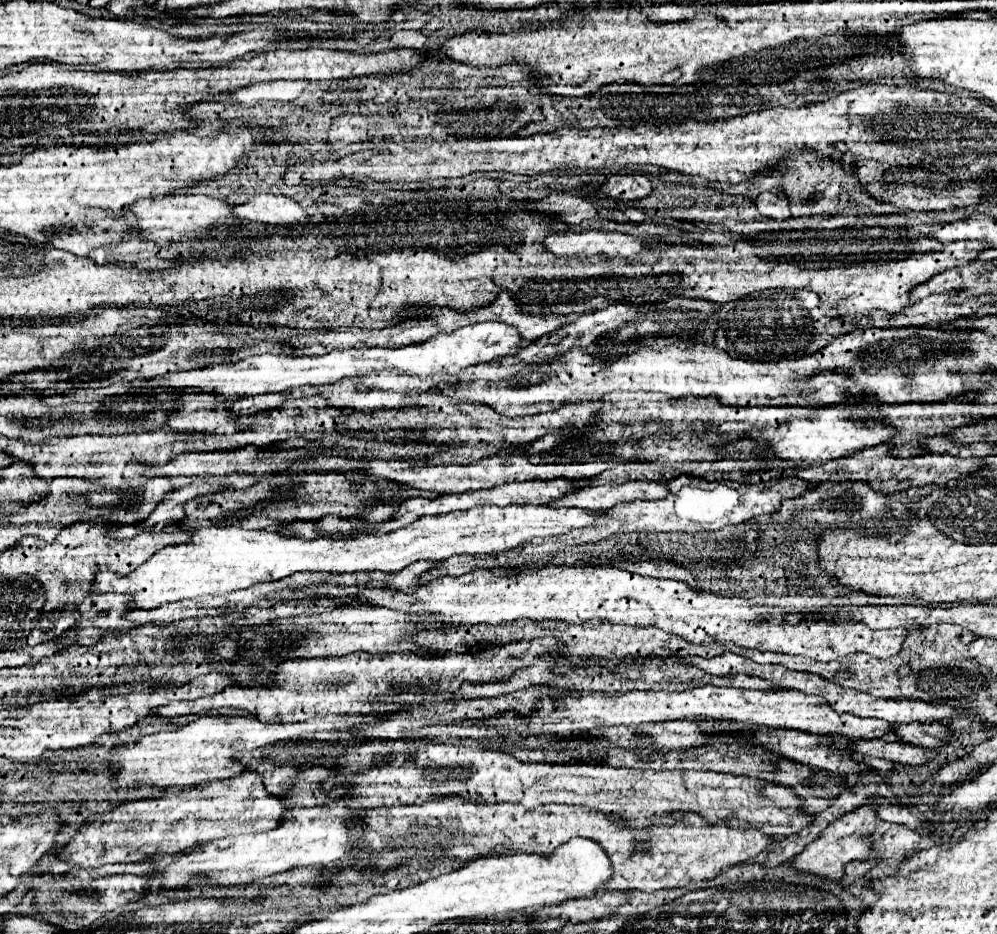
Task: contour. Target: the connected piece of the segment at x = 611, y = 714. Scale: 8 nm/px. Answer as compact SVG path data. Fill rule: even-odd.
M702 686L684 692L624 692L624 694L604 694L592 692L588 696L564 696L564 700L552 700L552 696L542 696L536 702L536 708L530 716L520 716L514 710L504 714L474 720L472 724L480 726L496 726L508 728L510 734L532 736L532 734L554 734L566 736L568 732L592 730L600 726L636 726L644 722L664 722L664 720L694 720L694 718L710 718L710 720L734 720L742 722L748 728L788 728L802 730L810 734L838 734L848 736L852 740L874 740L892 734L894 724L876 718L860 718L854 714L834 712L828 700L822 696L808 696L798 690L780 690L780 692L762 692L762 690L736 690L736 688L718 688L718 686Z

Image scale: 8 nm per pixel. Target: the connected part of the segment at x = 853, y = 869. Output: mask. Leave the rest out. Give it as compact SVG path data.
M866 860L866 862L852 862L846 864L844 868L844 876L840 878L840 884L852 892L856 898L860 898L866 906L872 904L876 900L874 890L870 888L870 882L864 880L864 874L876 866L876 860Z

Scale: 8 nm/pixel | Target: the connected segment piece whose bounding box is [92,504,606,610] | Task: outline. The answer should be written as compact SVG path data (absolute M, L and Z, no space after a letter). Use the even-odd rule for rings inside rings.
M476 506L466 512L450 512L440 516L422 516L416 522L398 528L390 534L362 534L348 540L334 540L334 538L318 538L318 540L304 540L304 538L284 538L278 536L272 530L242 530L236 526L212 526L212 528L200 528L192 532L192 538L184 544L166 546L158 552L154 552L142 566L138 566L130 574L116 574L108 566L102 566L92 584L92 592L116 592L130 596L128 604L130 608L142 608L152 610L166 602L178 602L184 598L196 598L196 596L222 596L230 594L242 588L250 588L260 582L274 582L282 580L286 576L292 576L294 572L334 572L334 574L354 574L354 572L400 572L412 562L418 560L446 560L452 554L486 554L486 552L502 552L516 548L518 544L524 544L534 538L548 538L548 536L560 536L576 528L584 528L592 524L596 518L606 516L604 512L592 512L592 510L580 510L580 508L552 508L552 506Z

